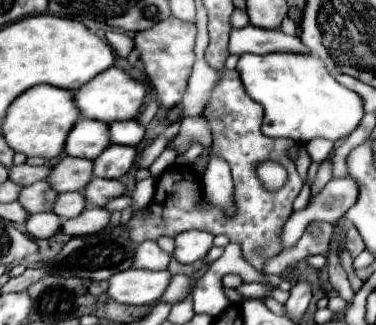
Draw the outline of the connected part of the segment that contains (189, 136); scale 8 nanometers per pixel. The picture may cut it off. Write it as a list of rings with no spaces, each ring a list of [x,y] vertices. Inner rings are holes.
[[[185,117],[181,121],[179,133],[169,141],[169,147],[177,151],[177,157],[183,155],[193,143],[201,143],[203,147],[211,145],[211,131],[203,117]]]

